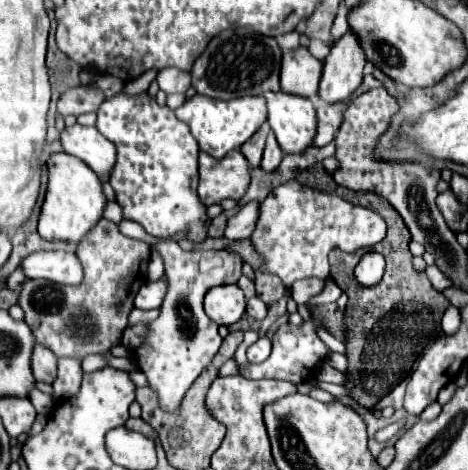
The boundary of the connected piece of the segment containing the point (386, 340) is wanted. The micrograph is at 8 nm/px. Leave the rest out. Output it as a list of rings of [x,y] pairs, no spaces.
[[[320,163],[304,169],[296,179],[300,185],[306,185],[310,189],[334,193],[338,197],[344,197],[352,205],[368,207],[376,211],[388,225],[386,237],[376,245],[376,251],[380,251],[386,259],[384,277],[376,287],[362,287],[356,281],[354,277],[356,253],[344,253],[340,249],[330,251],[330,277],[348,295],[346,357],[348,357],[348,369],[356,369],[356,387],[352,387],[352,399],[372,409],[384,395],[388,395],[408,375],[408,365],[412,369],[418,353],[428,345],[432,337],[440,333],[440,319],[442,313],[448,309],[450,301],[442,293],[432,289],[424,273],[414,271],[412,253],[408,251],[408,243],[410,243],[408,229],[404,227],[404,221],[400,219],[400,215],[396,215],[396,209],[388,201],[372,193],[354,193],[336,185],[330,173],[326,173]]]

